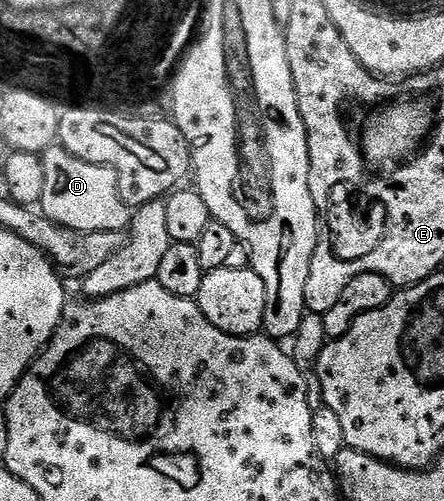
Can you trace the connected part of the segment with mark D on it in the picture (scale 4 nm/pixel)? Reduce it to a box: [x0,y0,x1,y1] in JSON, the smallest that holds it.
[41,143,129,235]

